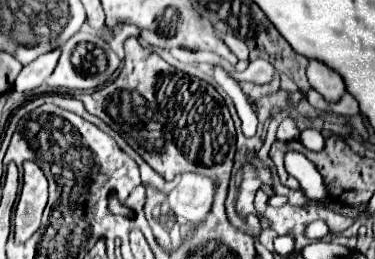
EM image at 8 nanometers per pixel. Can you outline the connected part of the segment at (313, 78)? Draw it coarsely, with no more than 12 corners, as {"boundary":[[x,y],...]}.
{"boundary":[[310,59],[310,85],[328,101],[346,91],[344,79],[326,63]]}

